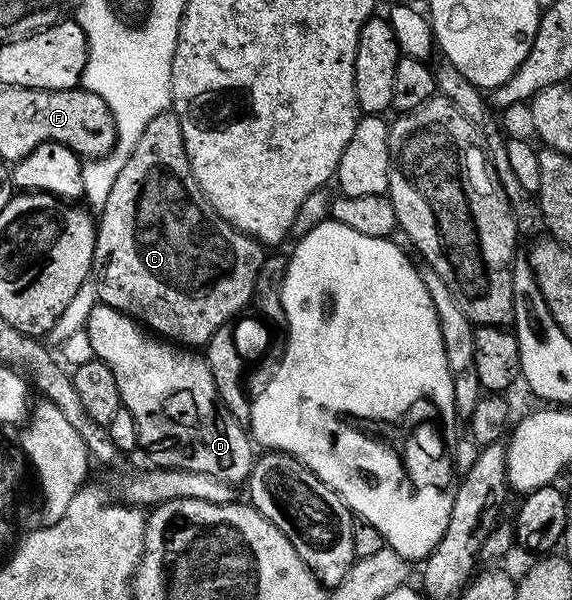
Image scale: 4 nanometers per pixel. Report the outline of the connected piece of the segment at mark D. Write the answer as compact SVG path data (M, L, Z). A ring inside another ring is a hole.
M100 302L95 304L93 313L89 313L86 335L87 343L91 346L90 354L109 365L117 381L120 404L129 409L129 413L133 413L133 421L137 421L139 447L147 450L147 455L156 468L179 468L207 474L232 485L242 484L246 480L251 473L253 462L252 440L240 420L225 414L219 402L213 373L202 354L152 333L124 311L118 311Z

